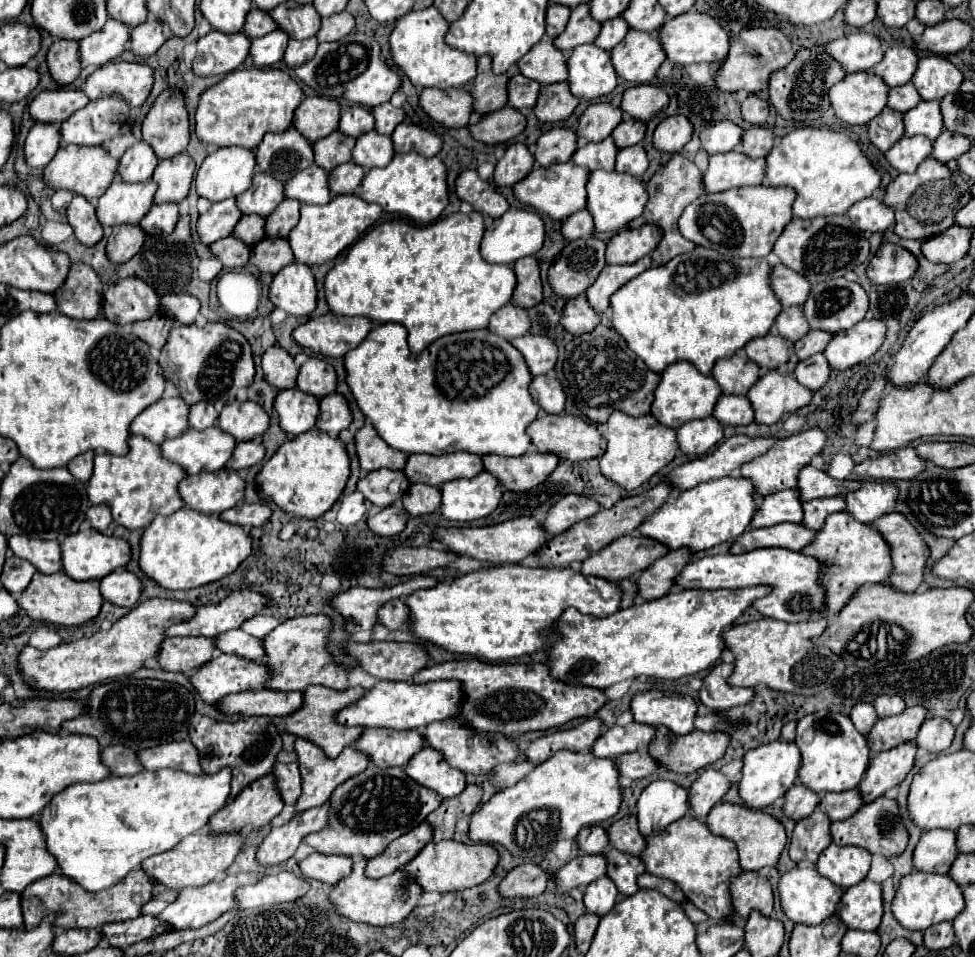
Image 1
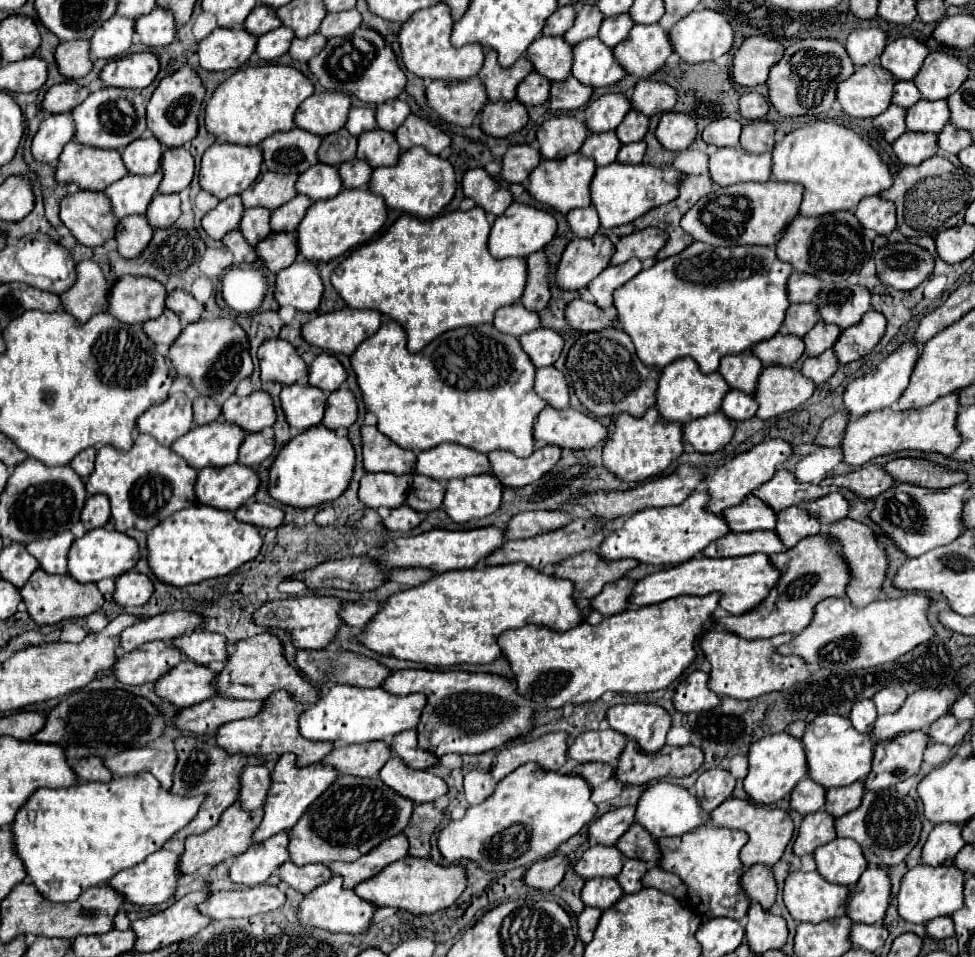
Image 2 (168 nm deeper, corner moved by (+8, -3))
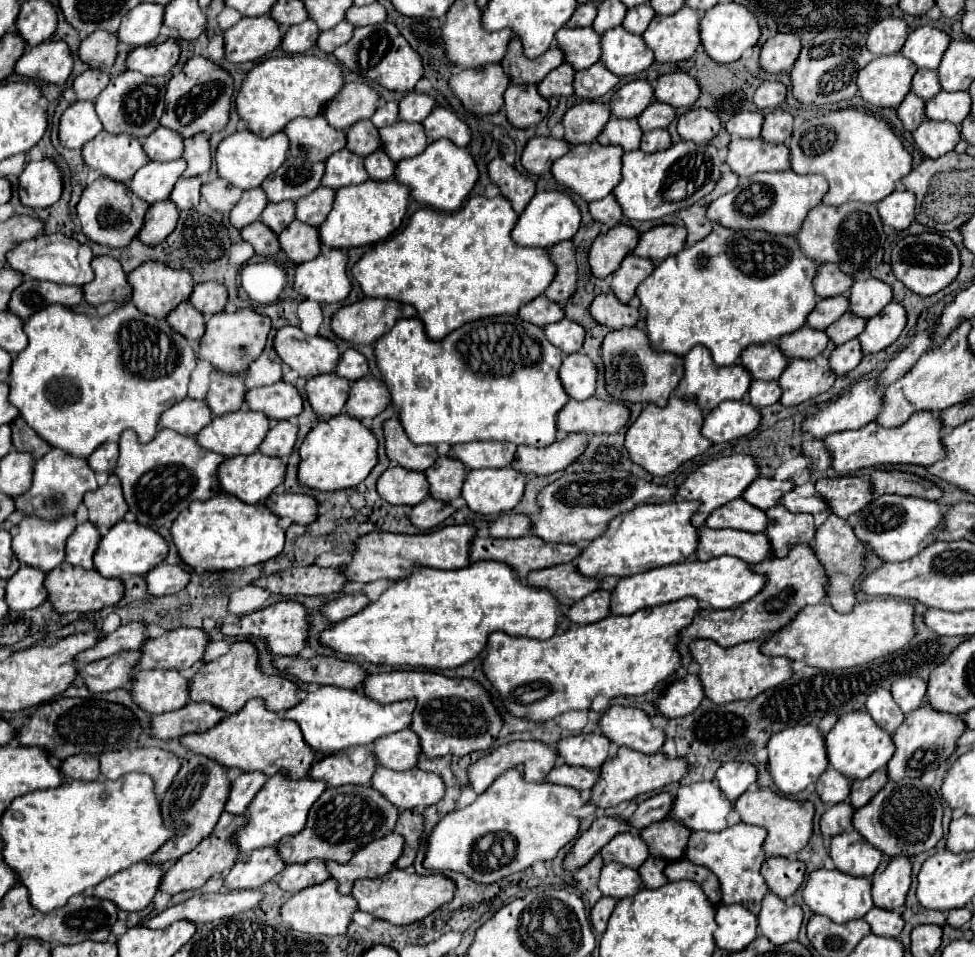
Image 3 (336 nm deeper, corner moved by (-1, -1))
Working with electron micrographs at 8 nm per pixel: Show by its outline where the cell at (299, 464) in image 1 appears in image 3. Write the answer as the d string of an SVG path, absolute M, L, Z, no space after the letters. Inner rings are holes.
M339 413L331 419L317 423L305 441L301 443L301 463L299 463L299 481L311 489L319 491L337 491L359 485L377 463L377 439L363 421Z

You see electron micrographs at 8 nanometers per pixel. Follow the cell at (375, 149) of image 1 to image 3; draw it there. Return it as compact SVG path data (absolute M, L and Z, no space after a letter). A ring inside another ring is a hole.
M397 121L393 125L379 129L383 149L389 153L393 161L401 161L407 157L415 157L417 153L425 151L427 137L421 123L405 123Z

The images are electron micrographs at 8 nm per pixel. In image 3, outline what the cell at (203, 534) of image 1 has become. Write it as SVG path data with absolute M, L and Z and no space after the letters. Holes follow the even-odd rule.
M219 493L207 501L193 501L171 527L173 541L179 549L179 555L189 567L201 567L201 569L239 569L239 567L249 567L257 563L265 563L273 557L277 557L283 551L285 543L285 529L279 525L279 517L273 515L265 503L249 505L237 499L235 495L225 495Z

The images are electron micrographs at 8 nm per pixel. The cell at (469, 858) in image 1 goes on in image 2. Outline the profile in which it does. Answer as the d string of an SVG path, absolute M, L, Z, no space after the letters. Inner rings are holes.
M404 857L386 869L382 869L376 877L362 881L354 887L354 891L366 899L372 901L378 907L398 907L406 909L414 915L420 913L436 913L440 909L450 907L466 889L466 867L460 863L452 865L438 865L432 859L422 857Z

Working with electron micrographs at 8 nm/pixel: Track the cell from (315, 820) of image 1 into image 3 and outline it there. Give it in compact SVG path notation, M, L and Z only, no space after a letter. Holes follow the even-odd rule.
M265 847L241 855L233 869L223 877L227 889L257 889L281 873L285 863L279 859L275 847Z

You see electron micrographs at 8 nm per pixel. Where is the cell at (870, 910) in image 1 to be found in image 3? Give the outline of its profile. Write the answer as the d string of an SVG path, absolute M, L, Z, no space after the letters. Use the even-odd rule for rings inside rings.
M905 855L887 859L873 873L873 903L883 909L899 911L905 905L907 891L911 887L911 861Z

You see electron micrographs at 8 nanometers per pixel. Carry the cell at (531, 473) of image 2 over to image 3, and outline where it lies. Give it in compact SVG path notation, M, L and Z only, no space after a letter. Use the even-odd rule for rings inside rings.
M569 435L543 449L517 447L513 467L525 475L551 475L577 461L577 457L581 457L585 451L587 441L587 435Z

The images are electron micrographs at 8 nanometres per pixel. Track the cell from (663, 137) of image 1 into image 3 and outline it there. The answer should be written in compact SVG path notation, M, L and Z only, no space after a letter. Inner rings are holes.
M689 109L679 117L677 131L681 139L689 139L695 143L709 143L721 129L719 117L711 109Z

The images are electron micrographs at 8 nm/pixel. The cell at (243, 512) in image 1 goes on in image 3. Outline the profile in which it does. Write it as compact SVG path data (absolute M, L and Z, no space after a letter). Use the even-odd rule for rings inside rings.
M271 493L265 505L279 517L289 517L293 523L309 525L317 519L317 501L303 493Z

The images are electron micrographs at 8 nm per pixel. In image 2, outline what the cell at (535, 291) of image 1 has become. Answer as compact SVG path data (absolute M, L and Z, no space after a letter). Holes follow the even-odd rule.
M542 251L532 253L526 257L526 265L528 265L528 279L520 303L530 311L540 311L550 301L546 255Z

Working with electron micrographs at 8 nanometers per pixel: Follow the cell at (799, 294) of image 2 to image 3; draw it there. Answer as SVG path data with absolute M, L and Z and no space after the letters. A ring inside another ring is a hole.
M825 263L819 267L819 273L813 281L815 293L823 299L823 297L833 297L833 295L843 295L849 291L849 287L853 285L853 277L843 273L837 263Z

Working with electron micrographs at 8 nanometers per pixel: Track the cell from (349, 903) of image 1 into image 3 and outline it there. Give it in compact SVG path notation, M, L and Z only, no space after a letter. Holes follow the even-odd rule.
M327 879L325 883L313 885L313 887L305 887L305 891L293 893L281 907L281 921L301 933L309 933L309 935L343 935L351 923L353 913L357 911L357 901L351 895L341 895L337 891L337 881L335 879Z

